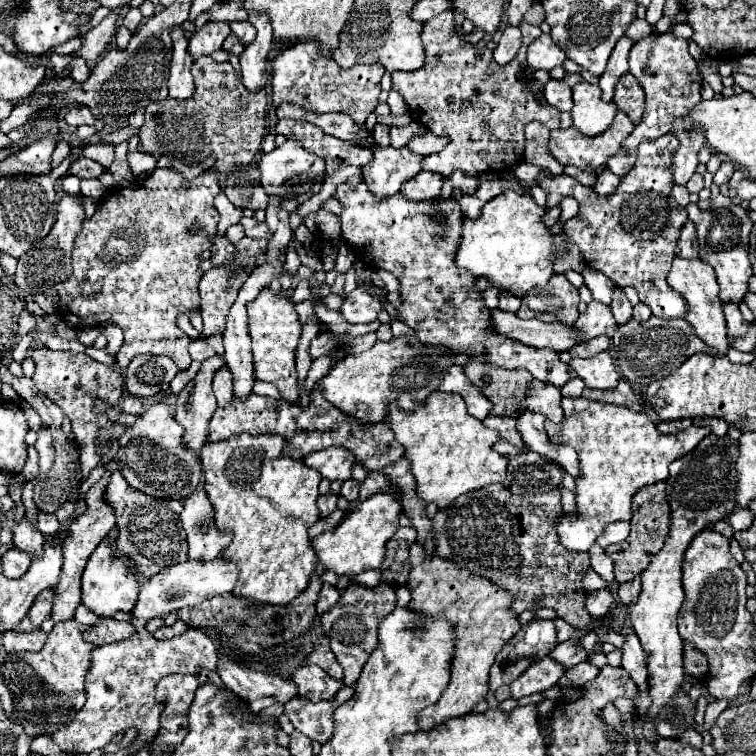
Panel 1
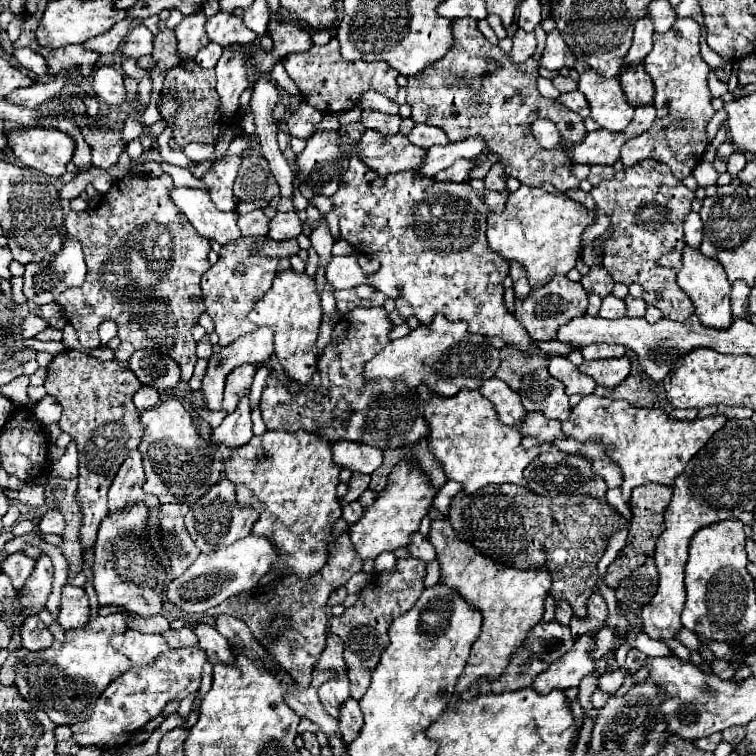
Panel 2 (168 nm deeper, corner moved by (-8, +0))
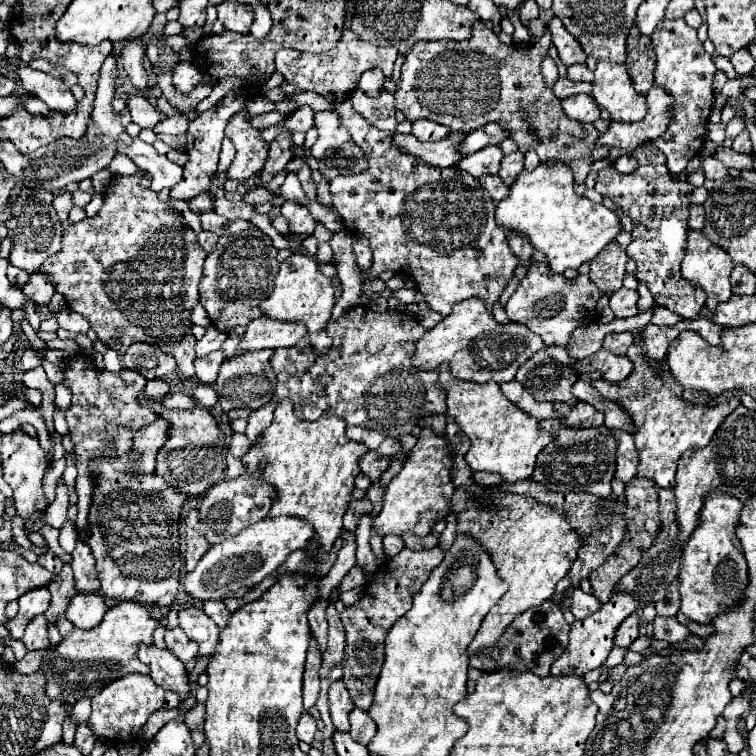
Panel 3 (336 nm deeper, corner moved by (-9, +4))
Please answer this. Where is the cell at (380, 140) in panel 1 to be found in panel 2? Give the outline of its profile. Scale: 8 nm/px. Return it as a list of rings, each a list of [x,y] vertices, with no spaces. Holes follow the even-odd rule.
[[[366,108],[362,112],[362,124],[370,130],[378,130],[382,134],[396,134],[400,128],[400,116],[388,116],[388,114],[380,114],[372,108]]]

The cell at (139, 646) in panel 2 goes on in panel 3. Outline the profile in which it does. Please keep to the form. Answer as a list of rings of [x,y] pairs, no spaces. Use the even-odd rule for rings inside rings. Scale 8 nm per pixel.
[[[139,644],[137,656],[149,666],[149,676],[165,690],[179,692],[181,698],[189,694],[189,680],[183,662],[167,648],[157,648],[155,644]]]

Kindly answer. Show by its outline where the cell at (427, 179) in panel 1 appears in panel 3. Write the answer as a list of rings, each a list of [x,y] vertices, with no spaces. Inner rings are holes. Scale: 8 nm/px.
[[[487,146],[483,150],[475,152],[475,154],[465,154],[455,164],[455,168],[469,172],[475,178],[481,178],[481,176],[487,176],[487,174],[497,174],[501,158],[503,158],[503,154],[501,154],[499,146]]]

